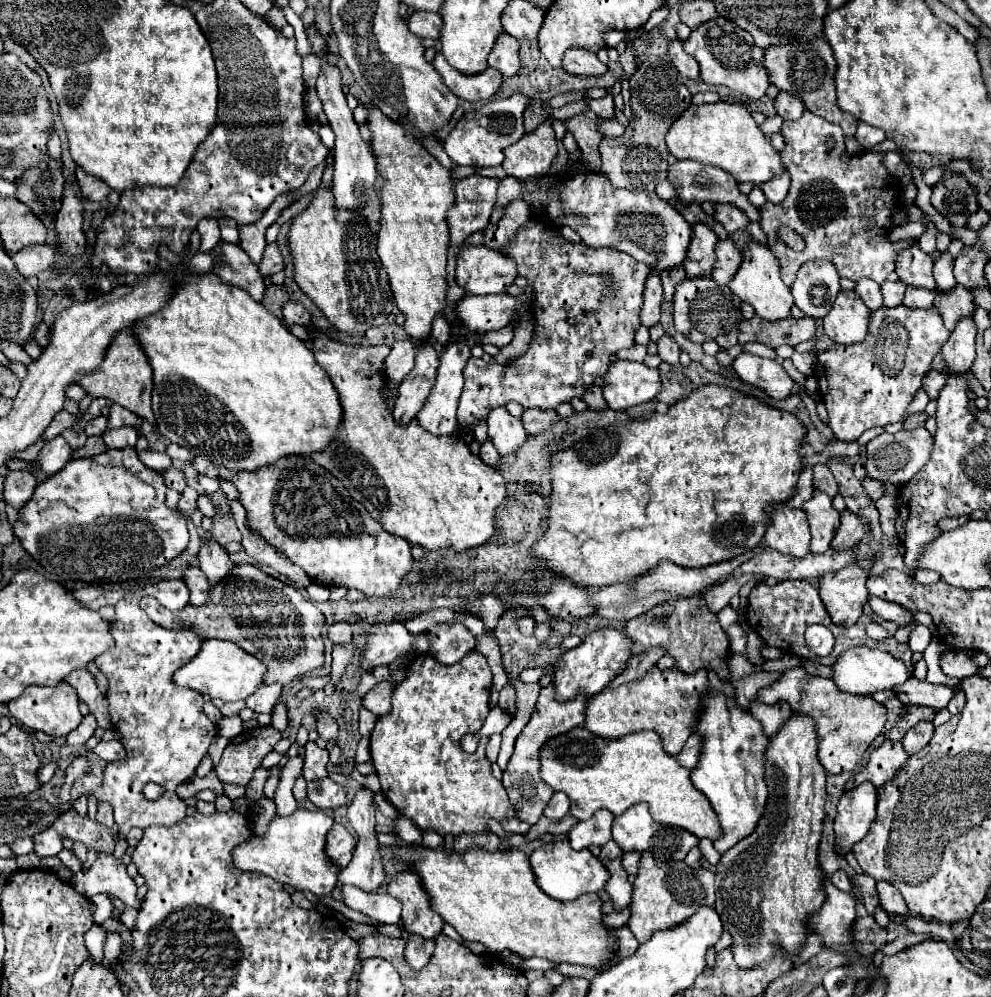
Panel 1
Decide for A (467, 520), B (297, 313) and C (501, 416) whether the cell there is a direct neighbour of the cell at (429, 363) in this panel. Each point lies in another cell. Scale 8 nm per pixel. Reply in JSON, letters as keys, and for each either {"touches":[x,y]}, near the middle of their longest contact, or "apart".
{"A":{"touches":[399,421]},"B":"apart","C":"apart"}

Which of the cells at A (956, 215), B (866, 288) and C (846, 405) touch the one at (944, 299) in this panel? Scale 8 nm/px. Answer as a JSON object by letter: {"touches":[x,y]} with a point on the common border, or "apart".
{"A":"apart","B":"apart","C":{"touches":[941,318]}}

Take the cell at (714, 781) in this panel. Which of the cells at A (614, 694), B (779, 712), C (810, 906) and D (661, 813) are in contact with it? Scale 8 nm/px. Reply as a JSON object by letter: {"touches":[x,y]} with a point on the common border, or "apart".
{"A":{"touches":[698,708]},"B":{"touches":[759,720]},"C":{"touches":[766,802]},"D":{"touches":[710,805]}}

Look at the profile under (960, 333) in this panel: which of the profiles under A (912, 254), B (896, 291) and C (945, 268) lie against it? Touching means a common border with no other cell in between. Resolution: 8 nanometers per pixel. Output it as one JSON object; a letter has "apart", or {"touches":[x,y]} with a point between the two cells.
{"A":"apart","B":"apart","C":"apart"}

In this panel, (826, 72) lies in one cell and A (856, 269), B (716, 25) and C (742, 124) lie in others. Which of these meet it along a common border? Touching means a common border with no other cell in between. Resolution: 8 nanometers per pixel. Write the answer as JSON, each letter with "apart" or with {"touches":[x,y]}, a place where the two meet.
{"A":{"touches":[827,121]},"B":{"touches":[764,67]},"C":"apart"}

